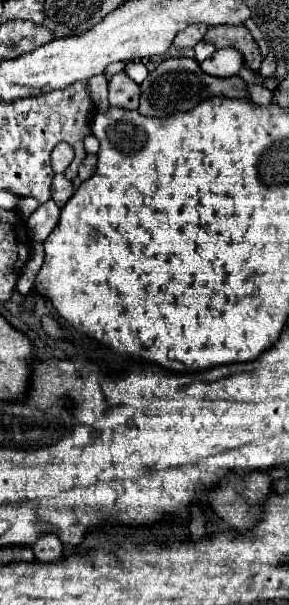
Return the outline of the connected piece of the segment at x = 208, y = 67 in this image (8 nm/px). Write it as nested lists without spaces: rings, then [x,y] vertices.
[[[218,49],[212,57],[202,61],[202,71],[214,77],[232,77],[238,75],[242,65],[242,53],[238,53],[236,49]]]

